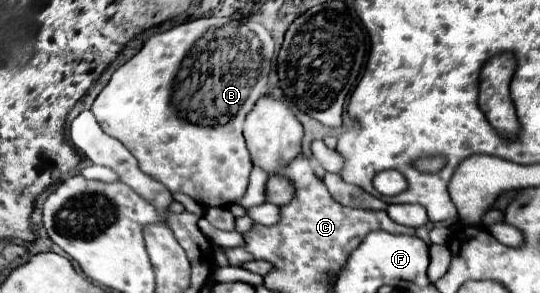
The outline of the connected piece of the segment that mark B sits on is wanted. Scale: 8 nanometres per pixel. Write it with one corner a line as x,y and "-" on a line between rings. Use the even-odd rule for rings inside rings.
206,16
206,18
190,20
190,22
184,22
184,24
172,28
168,32
160,32
160,34
150,36
146,40
146,44
142,46
142,50
112,74
110,82
106,84
106,88
100,92
100,96
92,104
92,112
94,112
100,128
108,136
114,136
116,140
120,140
136,156
136,160
140,164
140,170
144,174
152,176
154,180
158,180
160,184
164,184
172,194
174,192
182,192
182,194
194,198
200,206
210,206
210,208
230,206
230,204
236,204
244,196
246,186
248,186
248,176
250,176
250,170
252,170
252,162
250,162
250,152
246,148
246,140
242,136
242,126
244,126
244,120
246,120
248,112
254,108
256,100
266,94
264,88
268,84
268,72
270,72
272,56
274,56
274,40
272,40
270,32
262,24
258,24
258,22
250,20
250,18
234,20
234,18

